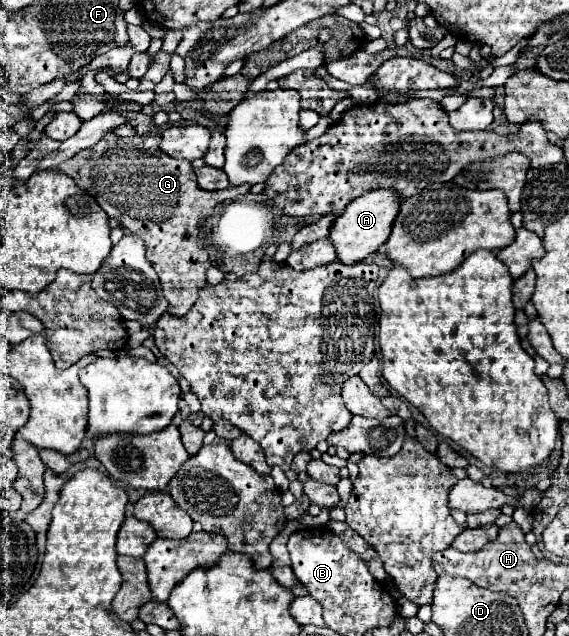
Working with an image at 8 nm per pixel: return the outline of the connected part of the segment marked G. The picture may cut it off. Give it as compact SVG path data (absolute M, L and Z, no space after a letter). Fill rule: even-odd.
M107 134L103 142L97 142L91 150L83 150L75 154L75 158L69 158L67 162L59 164L57 168L71 176L79 188L87 190L99 206L113 218L119 218L121 226L133 234L137 234L147 248L147 260L153 264L155 272L159 274L159 282L163 288L163 294L169 302L169 314L173 316L185 316L191 306L197 300L197 292L207 284L205 272L211 266L209 254L201 246L201 238L205 238L205 220L213 214L215 206L227 200L235 200L237 196L243 196L249 192L251 186L227 186L223 190L207 192L201 190L195 182L195 172L191 168L191 162L183 162L177 158L167 158L159 154L159 138L155 134L147 136L133 136L133 138L119 138L115 134Z

